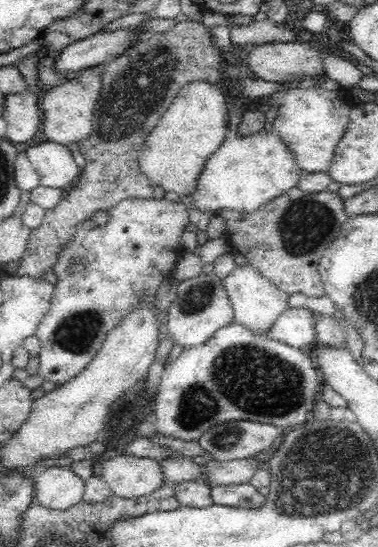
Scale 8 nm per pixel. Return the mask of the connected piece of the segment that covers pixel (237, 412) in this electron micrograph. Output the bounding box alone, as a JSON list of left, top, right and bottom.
[152,319,322,442]

